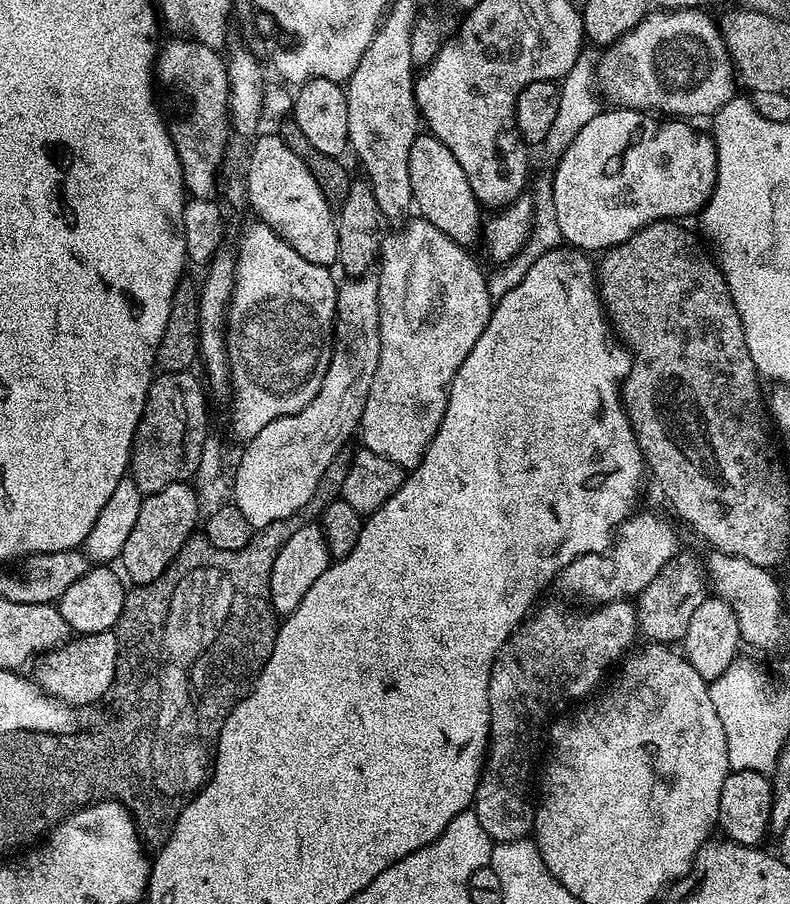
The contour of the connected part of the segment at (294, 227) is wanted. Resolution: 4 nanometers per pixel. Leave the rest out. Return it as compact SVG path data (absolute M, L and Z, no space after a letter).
M278 134L257 135L251 144L248 173L243 173L242 179L246 185L246 204L256 211L255 219L270 225L290 247L306 258L306 262L335 265L338 254L336 216L326 198L322 198L318 182L314 182L310 170L306 170L306 162L302 162Z

